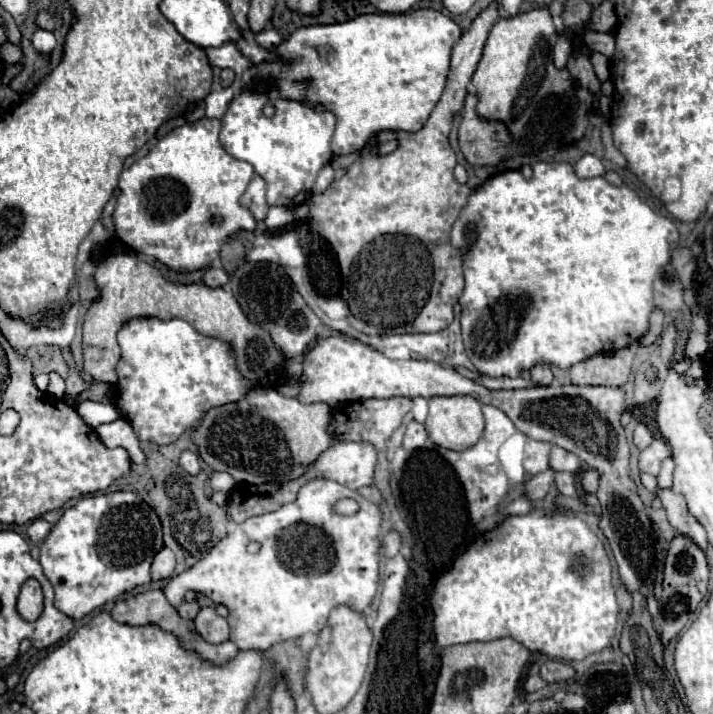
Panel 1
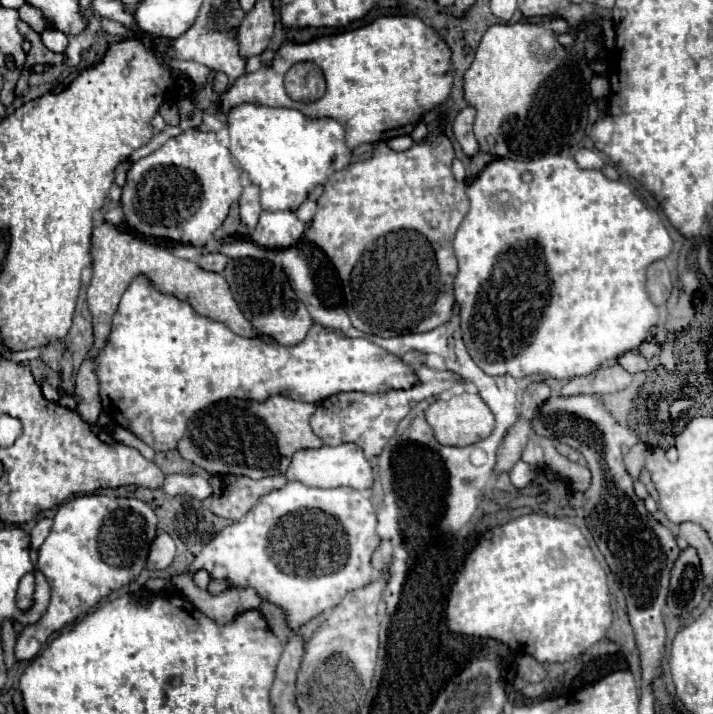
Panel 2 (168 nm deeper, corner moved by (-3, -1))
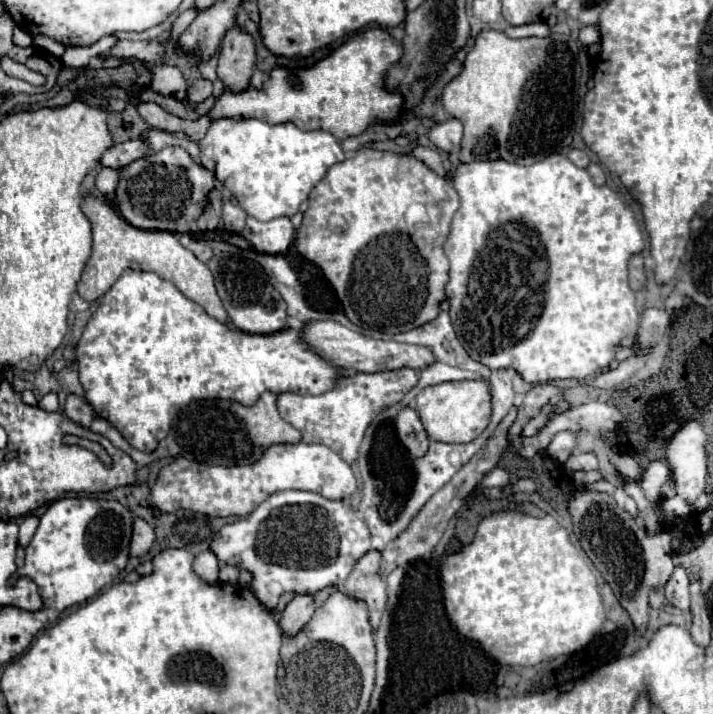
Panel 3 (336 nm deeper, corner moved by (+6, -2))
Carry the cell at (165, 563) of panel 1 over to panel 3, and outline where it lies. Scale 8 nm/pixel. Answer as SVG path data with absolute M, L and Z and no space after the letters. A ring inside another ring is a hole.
M139 517L133 519L133 537L131 537L131 545L129 545L131 555L133 557L145 555L151 549L153 541L155 541L153 529L143 519L139 519Z

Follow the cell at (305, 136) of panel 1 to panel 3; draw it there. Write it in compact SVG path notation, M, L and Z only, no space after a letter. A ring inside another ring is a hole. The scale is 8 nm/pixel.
M217 119L199 149L211 149L217 179L237 197L247 215L259 221L293 217L327 169L345 159L339 141L323 129L301 131L293 123L271 125L259 119Z

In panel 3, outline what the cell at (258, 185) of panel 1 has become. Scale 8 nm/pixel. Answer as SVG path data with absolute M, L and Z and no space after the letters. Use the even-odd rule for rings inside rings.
M231 201L223 203L223 221L225 221L227 233L239 235L241 229L245 227L245 219L247 219L247 213L241 207L235 207Z

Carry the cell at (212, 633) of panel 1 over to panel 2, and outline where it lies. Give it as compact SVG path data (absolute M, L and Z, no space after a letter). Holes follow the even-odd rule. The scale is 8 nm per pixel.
M180 574L172 578L178 592L184 594L204 616L210 616L216 624L230 624L234 620L238 608L260 608L262 600L254 590L238 590L228 588L220 596L210 596L206 590L196 588L192 576Z

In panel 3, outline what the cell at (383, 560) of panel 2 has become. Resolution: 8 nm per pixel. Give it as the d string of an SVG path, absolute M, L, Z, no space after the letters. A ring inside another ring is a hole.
M369 551L357 561L357 565L353 567L351 575L345 581L347 595L367 605L369 623L373 631L377 631L381 613L385 611L387 605L387 583L385 577L379 573L379 561L381 561L381 553Z

